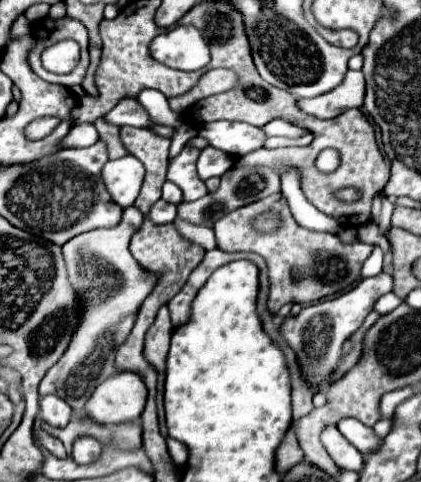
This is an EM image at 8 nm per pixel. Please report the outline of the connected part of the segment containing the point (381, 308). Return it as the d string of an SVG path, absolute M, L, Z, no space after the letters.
M389 292L389 294L385 294L385 296L381 296L381 298L377 300L377 304L375 304L375 312L379 312L379 314L387 314L387 312L395 310L399 304L401 304L401 298L395 296L393 292Z

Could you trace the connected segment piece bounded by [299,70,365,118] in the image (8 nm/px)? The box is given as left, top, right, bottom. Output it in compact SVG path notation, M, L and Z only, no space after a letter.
M349 70L345 74L345 80L337 88L315 98L299 100L299 108L315 118L335 118L349 108L361 108L363 96L365 96L363 72Z

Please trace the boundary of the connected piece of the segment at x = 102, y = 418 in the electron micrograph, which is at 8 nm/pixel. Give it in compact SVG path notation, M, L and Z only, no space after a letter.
M117 372L93 390L85 414L99 424L123 424L141 416L145 400L143 378L137 372Z

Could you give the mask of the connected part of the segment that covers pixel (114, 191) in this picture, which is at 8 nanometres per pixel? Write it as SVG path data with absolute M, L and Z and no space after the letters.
M135 156L109 160L103 168L103 182L107 192L121 208L133 206L143 184L143 176L145 168Z

